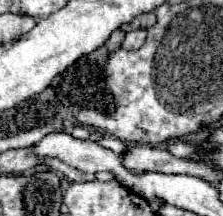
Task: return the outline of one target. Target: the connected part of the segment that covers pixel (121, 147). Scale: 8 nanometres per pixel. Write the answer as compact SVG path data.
M116 137L100 139L98 143L100 143L102 147L108 147L108 149L112 149L112 151L116 151L116 153L126 153L126 151L130 151L130 149L132 149L132 145L130 145L130 143L120 141L120 139L116 139Z

